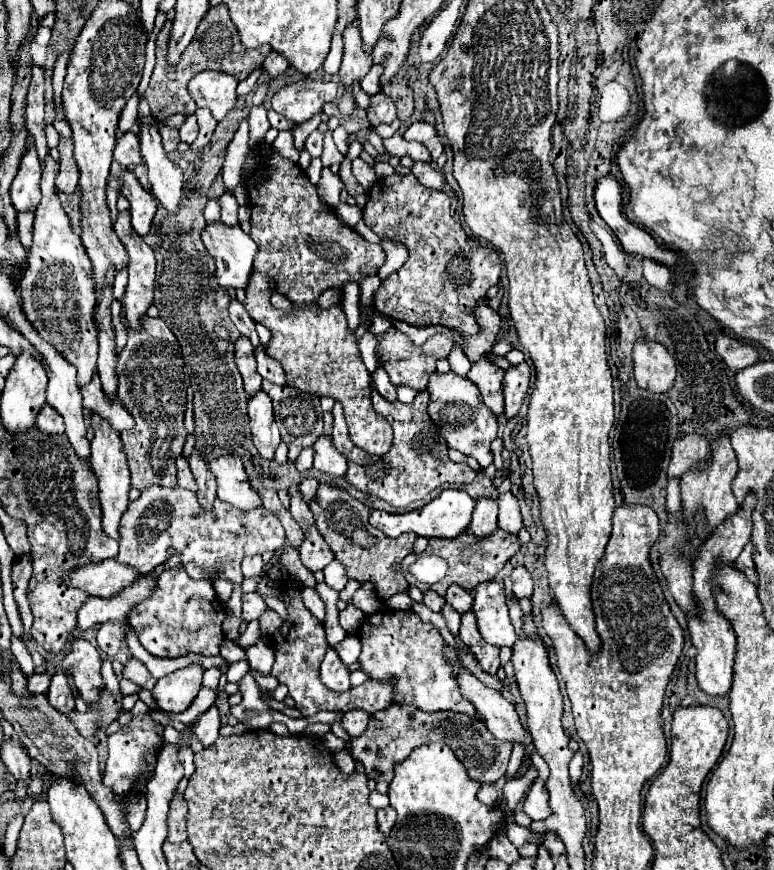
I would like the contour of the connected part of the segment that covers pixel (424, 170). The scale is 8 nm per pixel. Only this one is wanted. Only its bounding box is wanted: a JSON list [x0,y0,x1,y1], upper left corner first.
[411,162,445,190]

